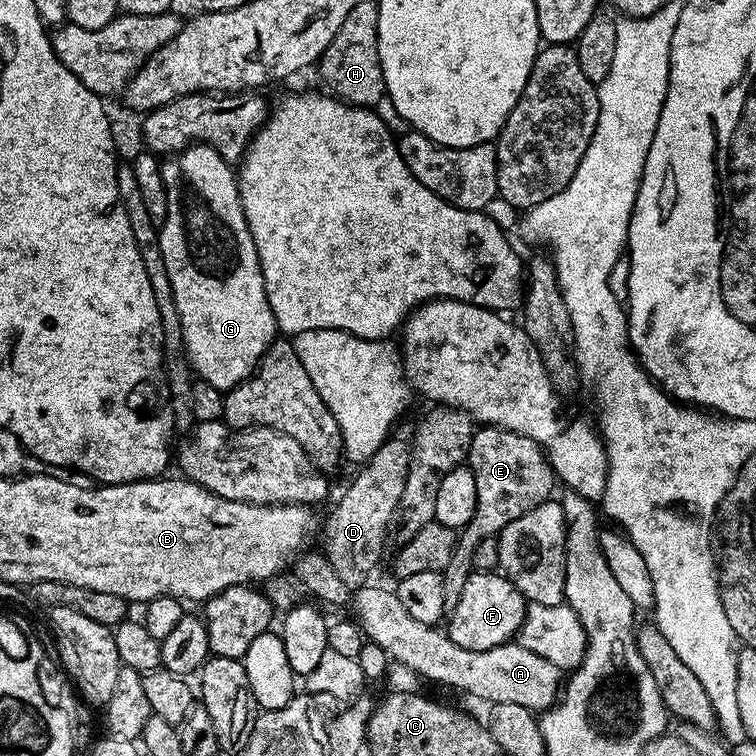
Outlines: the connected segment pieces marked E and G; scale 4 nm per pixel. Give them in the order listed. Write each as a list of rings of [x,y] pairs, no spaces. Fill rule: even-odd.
[[[491,426],[477,427],[472,434],[466,464],[476,479],[476,509],[468,525],[459,533],[450,566],[443,570],[444,589],[449,602],[462,598],[466,578],[470,578],[474,570],[472,559],[474,550],[478,550],[478,542],[491,536],[499,537],[502,529],[514,522],[514,518],[522,518],[522,514],[534,510],[534,506],[553,495],[554,473],[545,449],[517,432]]]
[[[194,144],[167,157],[161,163],[160,173],[162,182],[166,186],[166,218],[158,228],[160,245],[162,246],[162,258],[166,262],[166,271],[170,274],[170,286],[174,286],[174,302],[178,306],[178,318],[182,318],[182,334],[186,338],[188,361],[192,365],[195,375],[210,386],[221,390],[236,388],[244,380],[251,379],[253,373],[260,368],[261,360],[267,355],[273,341],[278,336],[276,319],[270,310],[270,302],[266,298],[266,286],[262,278],[258,250],[254,246],[254,238],[250,234],[250,226],[246,222],[246,214],[242,210],[237,173],[234,171],[233,165],[223,160],[209,144]]]

